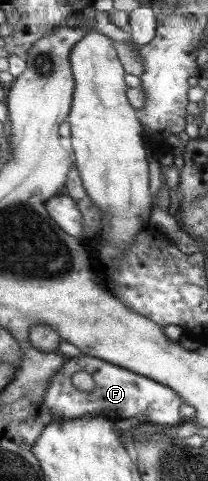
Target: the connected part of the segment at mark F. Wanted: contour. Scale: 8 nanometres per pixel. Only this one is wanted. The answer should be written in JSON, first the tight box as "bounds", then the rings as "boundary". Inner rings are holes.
{"bounds":[43,353,185,428],"boundary":[[[83,353],[78,357],[66,358],[58,371],[51,375],[43,395],[43,404],[50,409],[56,420],[103,415],[117,423],[119,419],[144,414],[150,418],[149,423],[167,428],[185,419],[179,412],[182,403],[181,397],[167,385]],[[78,371],[86,371],[92,376],[95,383],[92,391],[80,391],[74,387],[71,377]]]}

